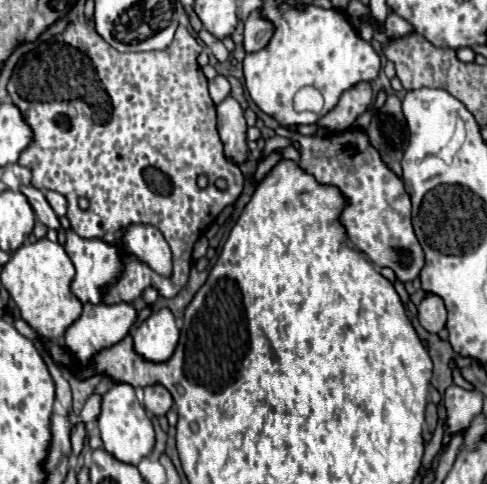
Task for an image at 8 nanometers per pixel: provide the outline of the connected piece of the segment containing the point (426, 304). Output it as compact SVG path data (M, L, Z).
M426 294L418 306L418 320L428 332L440 332L446 324L446 308L440 296Z

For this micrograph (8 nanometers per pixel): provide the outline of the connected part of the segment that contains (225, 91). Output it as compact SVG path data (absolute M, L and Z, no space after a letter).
M218 74L218 76L210 82L210 96L212 96L214 104L220 104L228 94L230 94L230 82L228 82L224 76Z

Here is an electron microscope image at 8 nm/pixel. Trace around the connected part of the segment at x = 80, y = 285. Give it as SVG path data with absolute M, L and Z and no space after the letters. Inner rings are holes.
M68 230L66 232L66 244L64 244L74 268L76 268L76 278L72 282L72 292L80 298L80 302L92 302L100 304L102 302L102 292L100 288L104 284L112 284L120 272L122 272L122 262L118 258L118 250L112 248L112 244L104 244L102 240L86 240L76 236L76 232Z

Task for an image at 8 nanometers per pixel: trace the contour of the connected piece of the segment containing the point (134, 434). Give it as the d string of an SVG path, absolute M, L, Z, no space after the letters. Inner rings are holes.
M114 384L102 398L102 412L98 418L100 436L104 440L104 450L116 456L120 462L138 464L144 456L148 456L154 448L154 428L146 410L140 406L134 388L130 384Z

